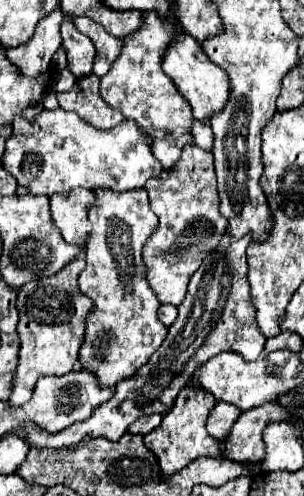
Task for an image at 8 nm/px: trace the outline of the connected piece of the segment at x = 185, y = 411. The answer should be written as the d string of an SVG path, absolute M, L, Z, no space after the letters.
M188 385L182 393L178 393L178 401L174 401L174 409L170 409L170 413L164 415L162 425L154 429L150 435L144 435L144 445L156 455L162 469L162 477L168 477L184 469L198 457L220 455L220 441L210 437L206 431L206 419L214 405L216 405L214 397L210 397L208 393L198 393Z

